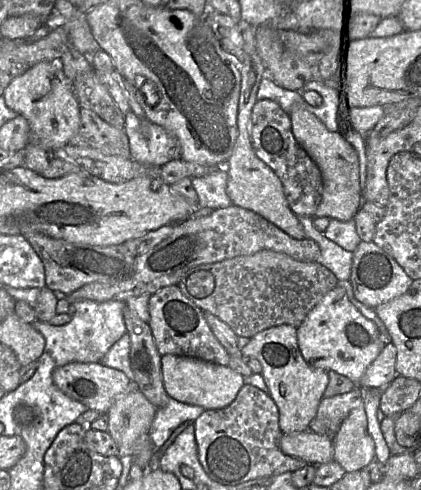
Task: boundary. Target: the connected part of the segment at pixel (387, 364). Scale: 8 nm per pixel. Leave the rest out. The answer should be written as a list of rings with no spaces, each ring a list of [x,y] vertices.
[[[392,343],[387,344],[365,371],[359,381],[359,386],[383,389],[397,376],[395,369],[396,359],[396,347]]]

